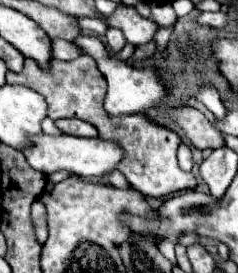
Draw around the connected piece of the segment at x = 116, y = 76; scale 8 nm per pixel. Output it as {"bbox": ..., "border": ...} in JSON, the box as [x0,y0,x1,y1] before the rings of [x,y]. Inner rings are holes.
{"bbox":[75,36,165,116],"border":[[[79,36],[75,40],[77,46],[81,46],[83,50],[89,52],[89,56],[95,58],[99,70],[103,72],[109,88],[107,88],[107,96],[105,96],[105,110],[113,116],[119,116],[119,114],[137,114],[137,112],[143,112],[147,108],[159,108],[165,100],[165,86],[163,82],[157,78],[157,72],[155,68],[145,68],[145,70],[137,70],[121,60],[113,60],[113,58],[107,58],[109,52],[107,48],[103,46],[103,42],[95,36]]]}

